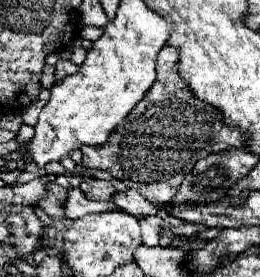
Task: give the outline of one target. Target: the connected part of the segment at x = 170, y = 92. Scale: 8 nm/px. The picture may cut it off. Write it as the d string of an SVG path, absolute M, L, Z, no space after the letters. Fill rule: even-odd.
M165 46L157 56L157 80L145 98L129 112L125 122L113 130L103 146L83 146L83 166L101 168L137 190L151 204L167 204L183 176L197 160L229 148L241 148L243 138L221 122L217 108L187 94L187 84L177 72L177 48Z

